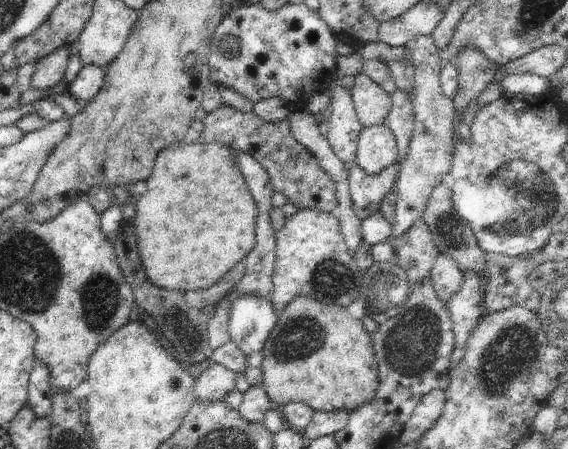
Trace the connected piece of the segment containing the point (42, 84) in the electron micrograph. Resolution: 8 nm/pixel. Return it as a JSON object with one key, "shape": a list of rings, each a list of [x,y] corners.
{"shape":[[[64,45],[51,52],[48,56],[41,58],[31,74],[31,86],[38,90],[46,90],[58,86],[65,75],[68,60],[72,54],[71,45]]]}

